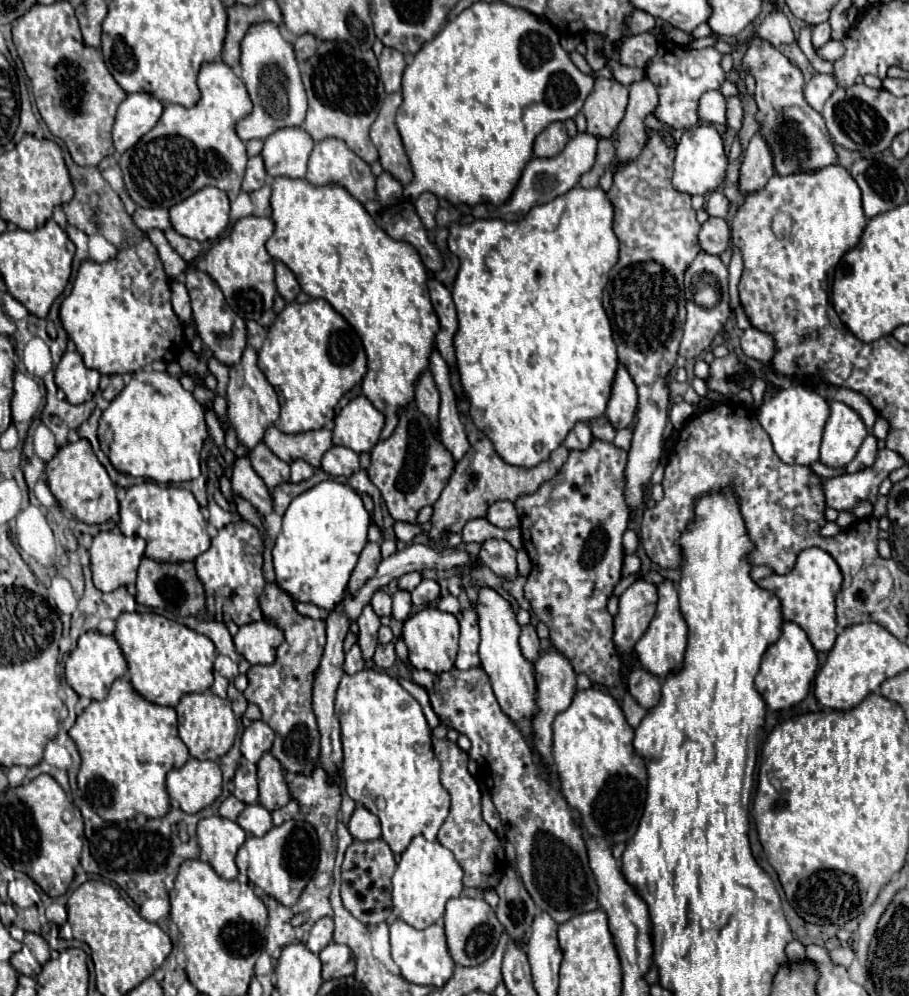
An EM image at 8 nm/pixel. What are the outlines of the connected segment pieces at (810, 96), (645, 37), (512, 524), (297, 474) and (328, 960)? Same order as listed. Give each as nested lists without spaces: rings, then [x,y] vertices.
[[[814,74],[814,78],[806,84],[806,88],[804,88],[804,98],[806,98],[806,102],[812,106],[812,108],[816,108],[818,112],[822,110],[822,106],[824,106],[824,102],[830,98],[830,94],[834,92],[834,88],[836,88],[836,82],[834,82],[834,78],[830,78],[830,76],[826,76],[826,74]]]
[[[650,32],[630,36],[620,46],[618,62],[622,66],[640,66],[640,68],[644,68],[654,58],[656,48],[658,48],[658,40]]]
[[[496,502],[494,506],[490,506],[486,520],[498,528],[518,528],[520,526],[520,518],[512,502]]]
[[[294,460],[290,464],[290,468],[292,468],[290,482],[294,482],[294,484],[298,484],[298,482],[302,482],[302,480],[306,480],[306,478],[310,478],[314,474],[314,468],[304,460]]]
[[[330,942],[320,952],[320,962],[322,962],[322,978],[324,980],[354,974],[354,958],[352,958],[350,948],[340,946],[336,942]]]

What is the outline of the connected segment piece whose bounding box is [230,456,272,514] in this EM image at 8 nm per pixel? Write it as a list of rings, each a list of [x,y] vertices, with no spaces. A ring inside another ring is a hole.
[[[240,456],[236,458],[234,466],[232,466],[232,490],[236,494],[240,494],[242,498],[246,498],[258,512],[268,514],[272,510],[272,498],[268,488],[264,486],[262,478],[256,474],[256,470],[252,468],[252,462],[248,456]]]

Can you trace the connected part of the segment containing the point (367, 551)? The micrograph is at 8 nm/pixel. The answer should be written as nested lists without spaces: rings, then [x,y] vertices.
[[[368,542],[358,558],[358,564],[350,576],[350,584],[348,584],[348,592],[350,596],[354,598],[356,592],[376,574],[378,566],[382,562],[382,556],[380,556],[380,546],[374,544],[374,542]]]

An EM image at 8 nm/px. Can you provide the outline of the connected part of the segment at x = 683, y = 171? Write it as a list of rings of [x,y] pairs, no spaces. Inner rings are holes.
[[[702,124],[696,128],[690,128],[682,134],[678,146],[676,146],[676,160],[674,160],[674,178],[672,184],[678,192],[686,194],[700,194],[706,196],[714,192],[718,186],[722,186],[726,178],[726,168],[728,168],[728,158],[724,154],[724,144],[722,136],[712,124]]]

